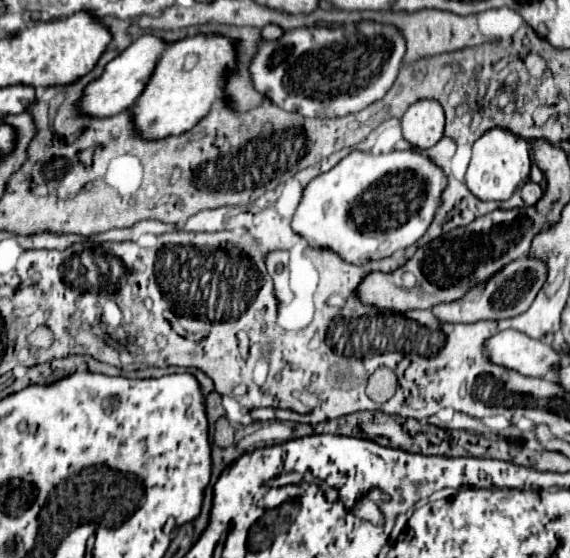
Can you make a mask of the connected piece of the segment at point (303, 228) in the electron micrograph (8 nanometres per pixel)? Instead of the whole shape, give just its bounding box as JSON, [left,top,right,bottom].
[292,151,446,265]

